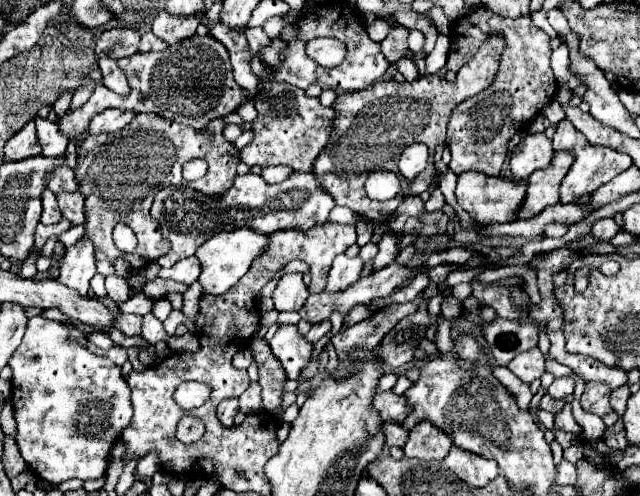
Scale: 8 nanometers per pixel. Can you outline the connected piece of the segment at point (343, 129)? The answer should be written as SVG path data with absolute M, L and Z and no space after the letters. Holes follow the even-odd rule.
M492 36L492 40L488 40L488 44L484 44L484 48L480 48L480 52L476 52L476 56L458 70L454 82L446 82L436 76L422 76L414 84L380 80L366 90L340 94L332 104L332 108L336 110L332 134L328 138L324 152L320 152L320 156L314 160L314 168L312 168L312 174L316 176L320 186L334 198L338 206L348 206L360 218L366 220L386 222L396 212L398 204L404 200L406 194L418 196L426 190L426 186L432 184L436 176L434 150L436 146L446 144L446 126L450 114L460 102L480 94L484 88L492 84L492 76L496 76L496 64L500 58L500 48L504 48L504 40ZM414 142L424 142L430 150L426 170L422 170L414 180L404 180L398 200L390 200L390 202L370 200L364 190L364 182L368 174L376 170L394 170L398 174L400 154L406 146Z

